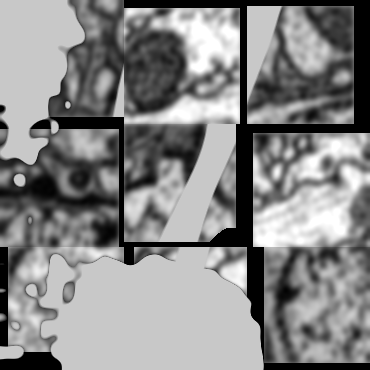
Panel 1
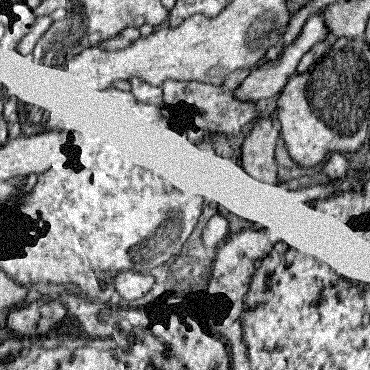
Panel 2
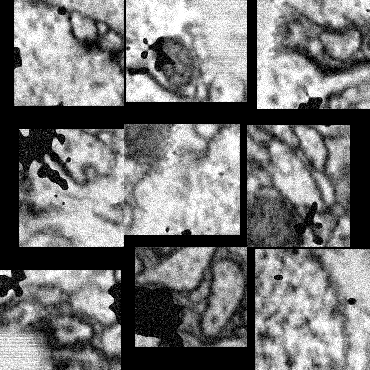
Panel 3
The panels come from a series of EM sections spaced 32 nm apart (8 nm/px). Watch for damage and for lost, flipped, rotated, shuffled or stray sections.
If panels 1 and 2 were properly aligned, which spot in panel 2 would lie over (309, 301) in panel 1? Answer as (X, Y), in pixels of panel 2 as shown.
(265, 315)

